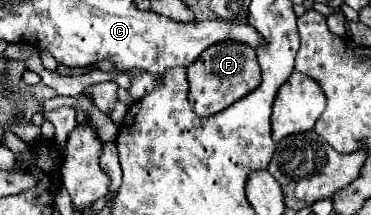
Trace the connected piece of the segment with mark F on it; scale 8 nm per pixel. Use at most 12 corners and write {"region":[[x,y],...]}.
{"region":[[215,43],[191,67],[189,103],[215,115],[261,85],[253,47]]}

